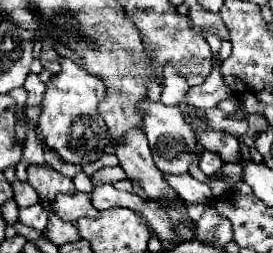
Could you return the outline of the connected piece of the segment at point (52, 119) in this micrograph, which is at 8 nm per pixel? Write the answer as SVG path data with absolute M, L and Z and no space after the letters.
M60 57L58 63L60 63L60 71L56 75L52 75L46 85L38 127L42 129L46 145L50 149L54 149L64 161L74 163L74 147L70 145L70 127L72 127L74 119L82 117L82 115L86 115L86 117L98 115L98 103L104 99L104 83L100 79L92 77L90 73L84 73L84 69L80 69L68 57Z

